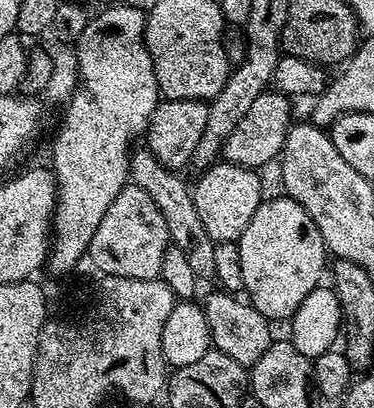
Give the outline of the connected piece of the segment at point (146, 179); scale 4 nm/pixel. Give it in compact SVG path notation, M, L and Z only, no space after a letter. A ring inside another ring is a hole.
M146 149L132 150L129 155L129 179L134 186L145 189L149 193L149 198L155 202L157 209L161 209L161 217L165 217L167 226L167 237L170 246L181 249L185 253L185 258L189 260L189 265L193 273L200 280L214 280L215 270L213 269L213 249L215 240L205 233L205 224L201 221L201 216L197 214L195 197L189 183L182 179L182 174L169 170L153 153Z

